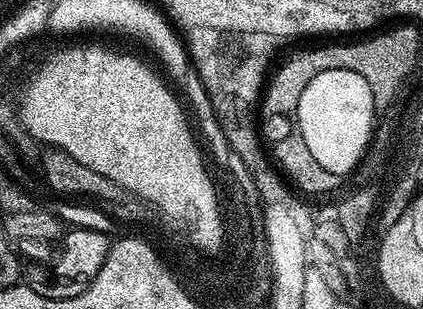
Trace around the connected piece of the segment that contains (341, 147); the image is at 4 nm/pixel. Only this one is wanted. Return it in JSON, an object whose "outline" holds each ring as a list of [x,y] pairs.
{"outline":[[[335,68],[318,74],[302,90],[300,101],[296,103],[294,119],[300,128],[298,134],[305,138],[306,147],[314,154],[314,162],[326,166],[333,177],[347,177],[356,168],[373,137],[372,125],[368,120],[370,101],[366,80],[354,70]]]}

